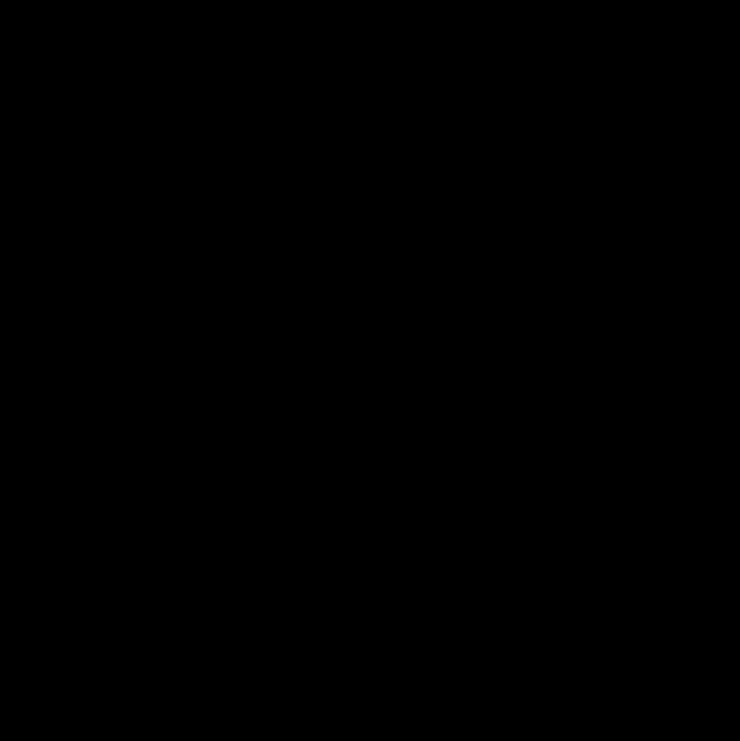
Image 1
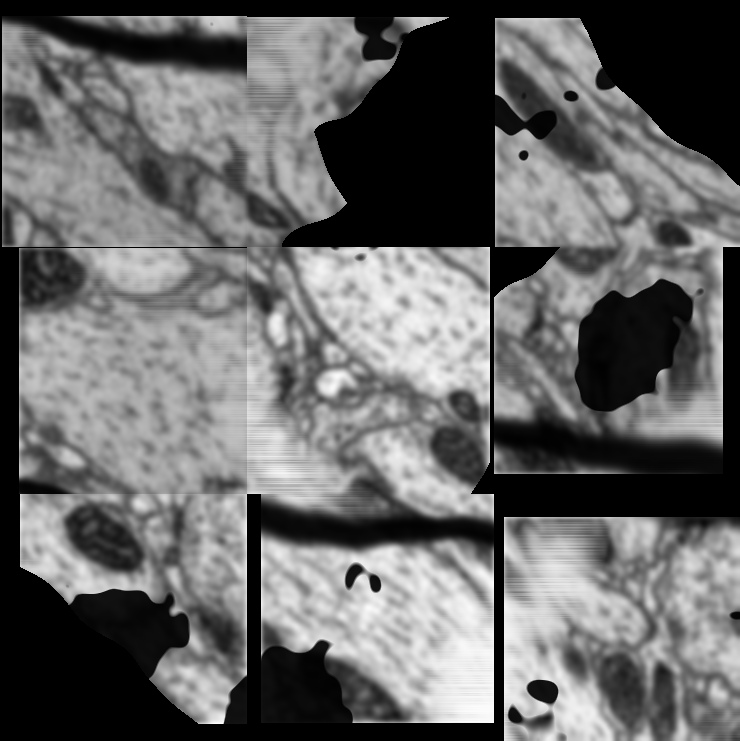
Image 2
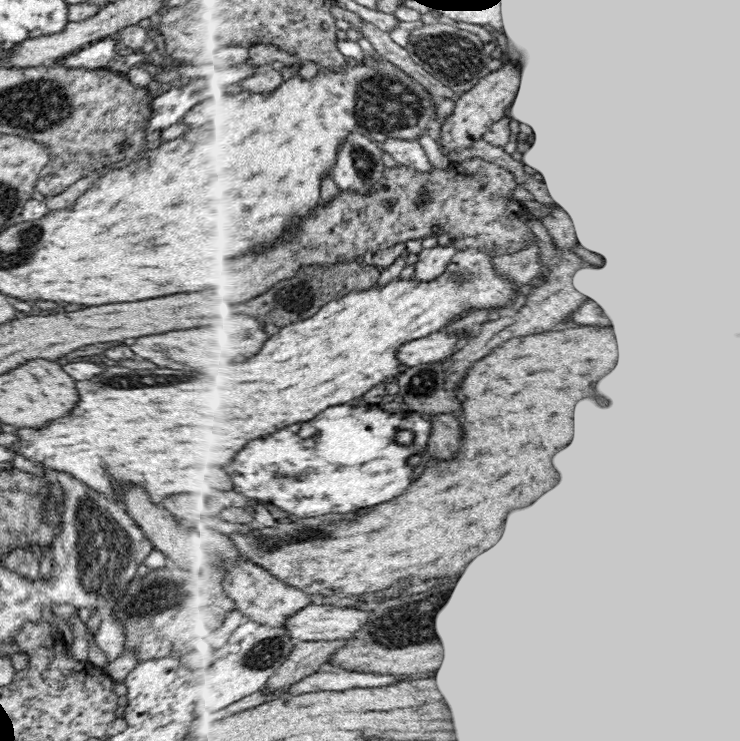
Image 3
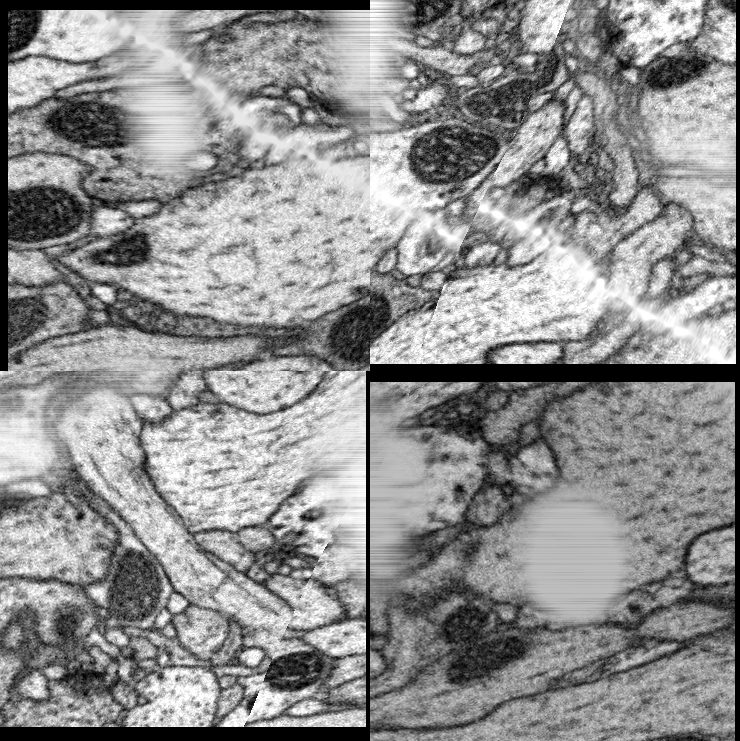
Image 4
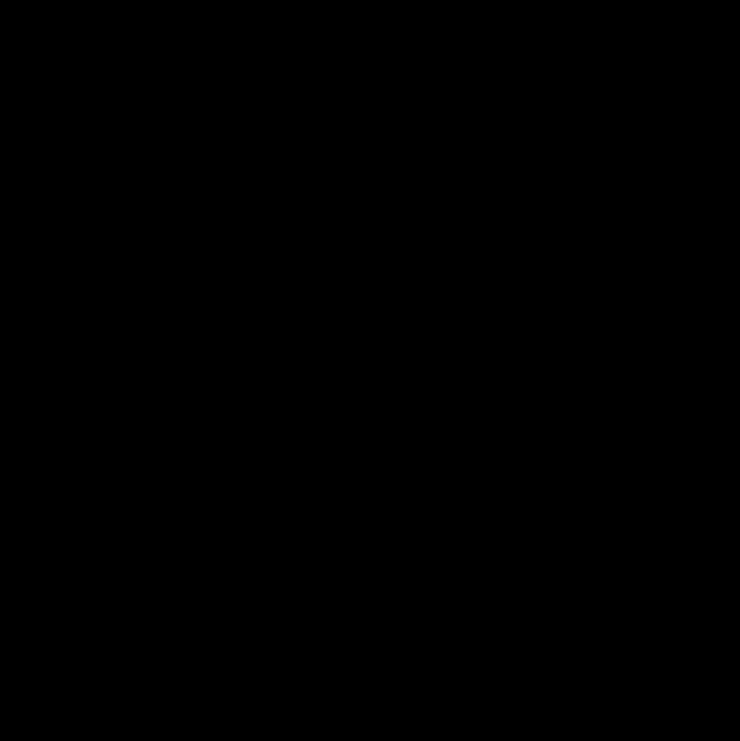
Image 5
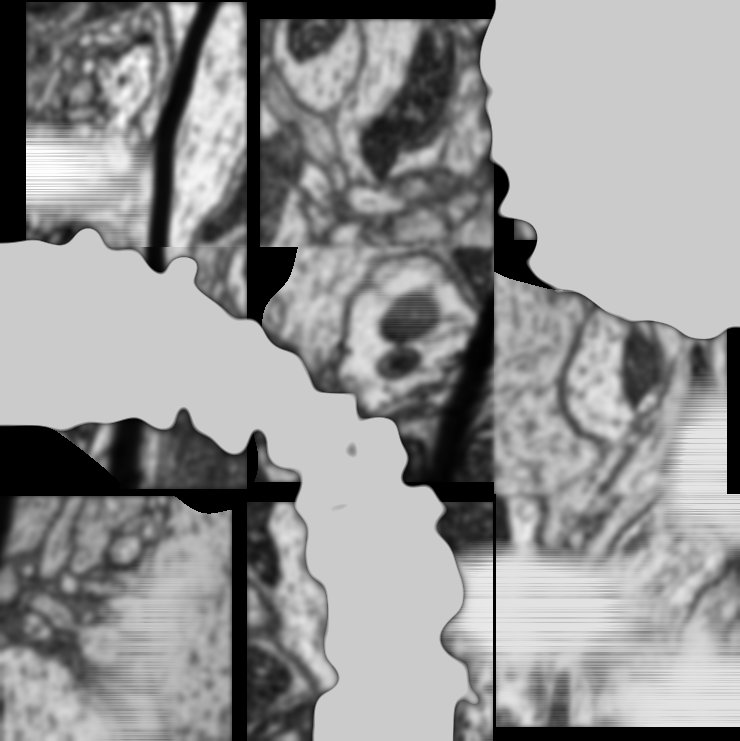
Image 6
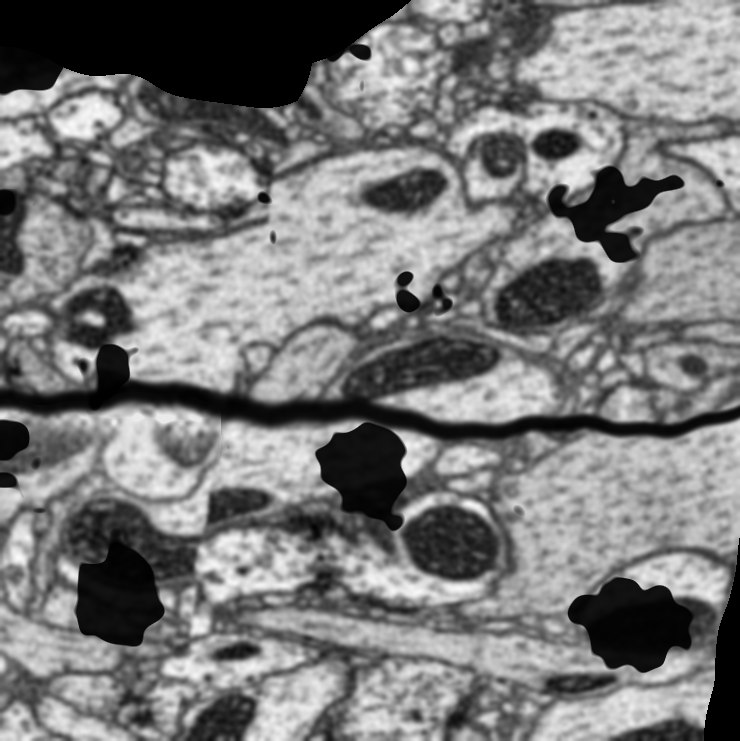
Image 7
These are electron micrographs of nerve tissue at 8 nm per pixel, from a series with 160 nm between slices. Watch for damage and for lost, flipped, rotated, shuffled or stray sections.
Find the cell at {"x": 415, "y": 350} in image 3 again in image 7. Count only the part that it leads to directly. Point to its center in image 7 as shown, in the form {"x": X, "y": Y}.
{"x": 462, "y": 461}

